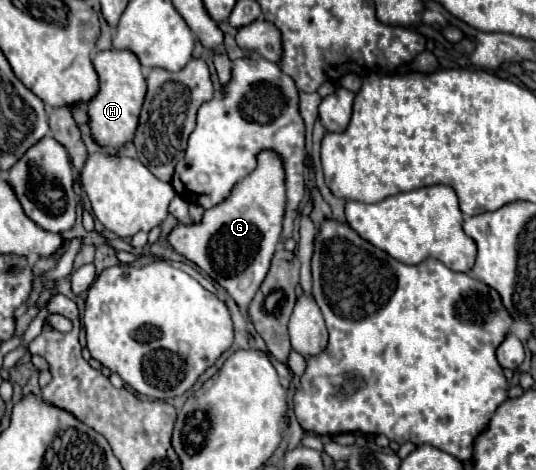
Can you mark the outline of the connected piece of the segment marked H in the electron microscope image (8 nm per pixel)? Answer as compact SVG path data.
M128 50L96 52L92 62L100 82L98 94L92 100L88 100L88 118L90 118L88 124L90 124L92 138L104 148L112 148L112 150L124 148L134 138L138 116L146 94L146 80L142 76L142 66L138 58Z

